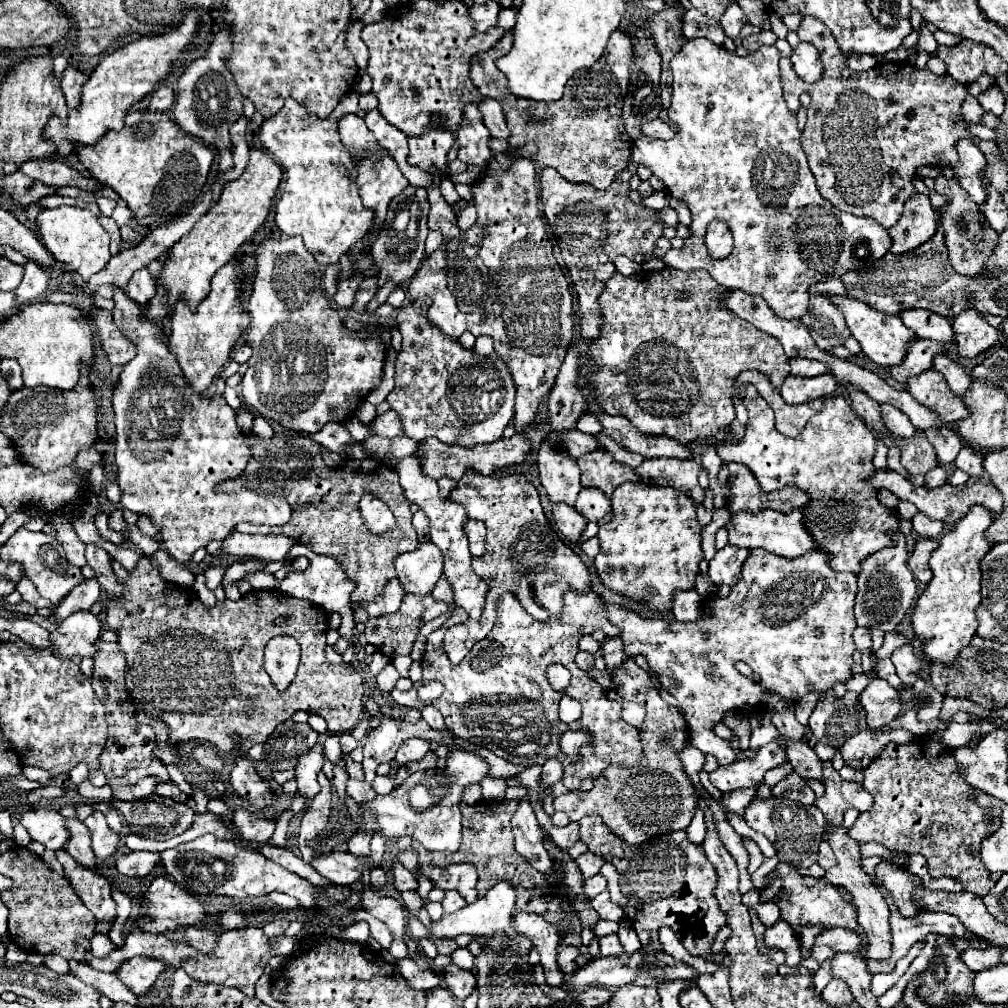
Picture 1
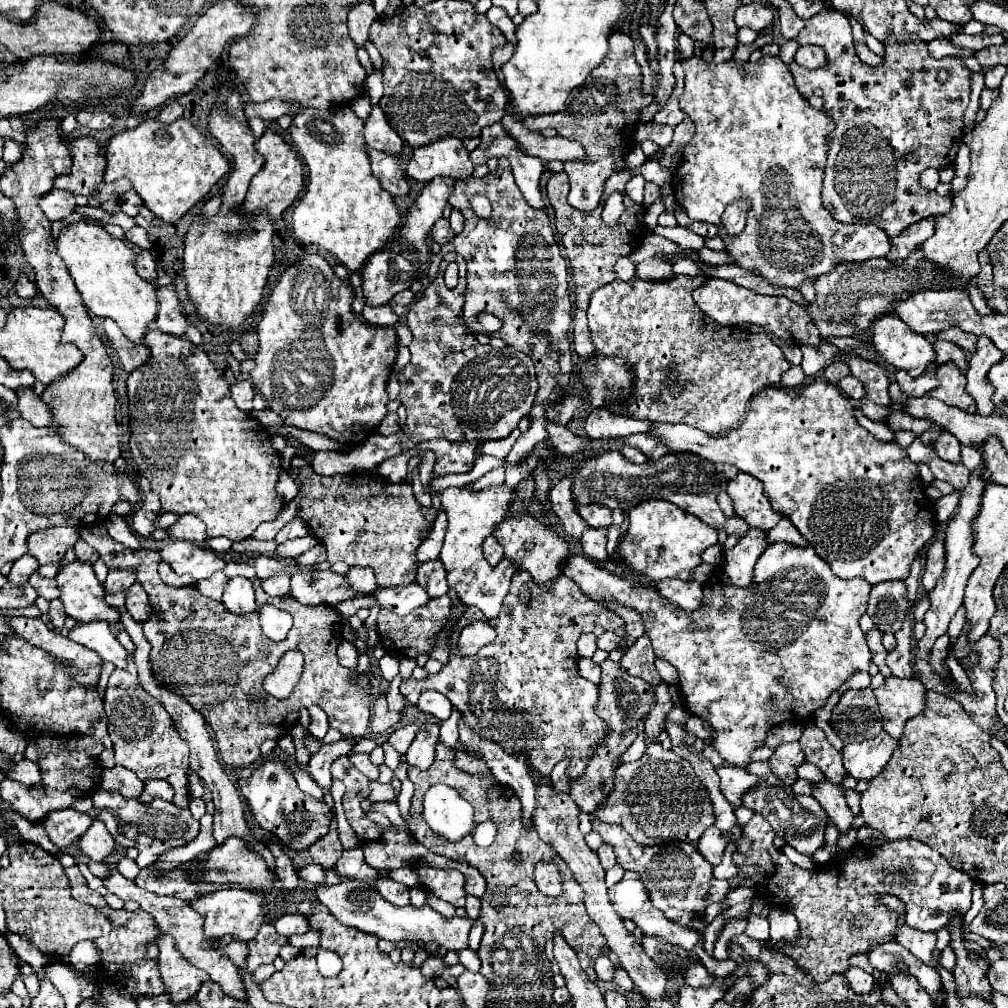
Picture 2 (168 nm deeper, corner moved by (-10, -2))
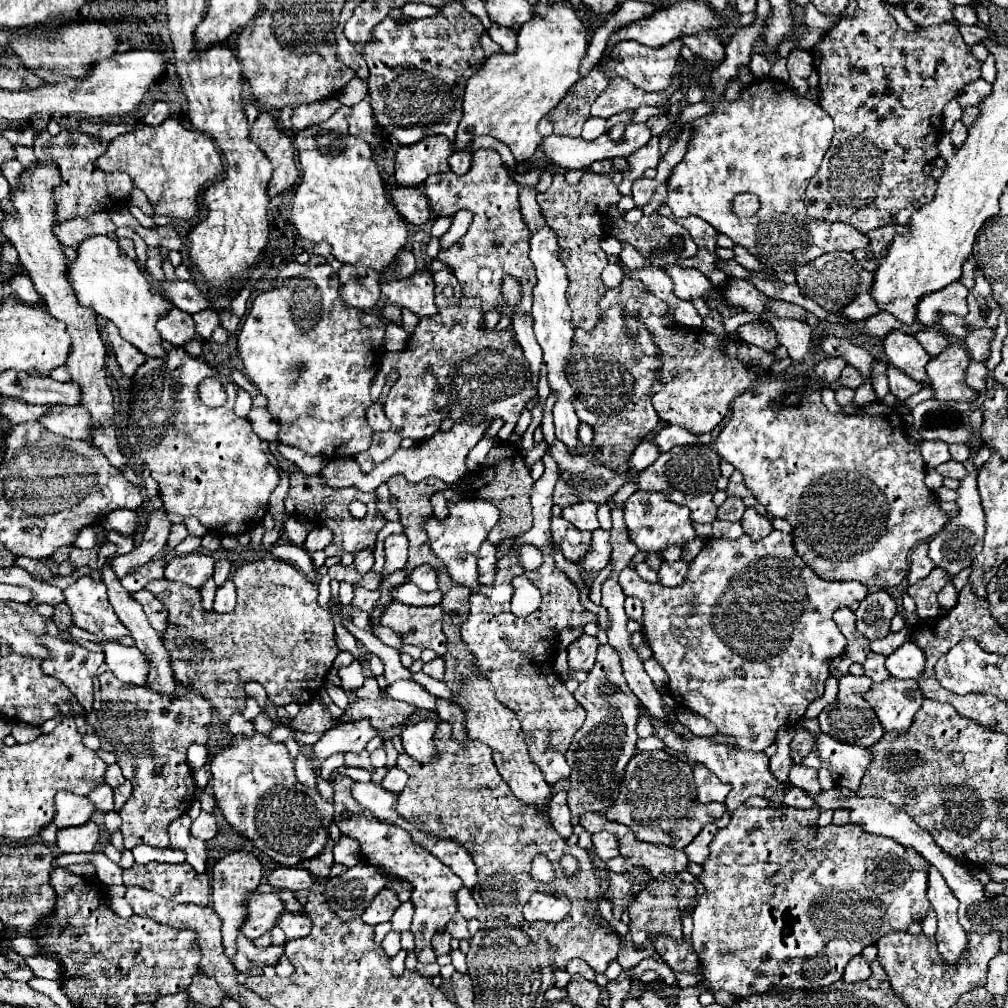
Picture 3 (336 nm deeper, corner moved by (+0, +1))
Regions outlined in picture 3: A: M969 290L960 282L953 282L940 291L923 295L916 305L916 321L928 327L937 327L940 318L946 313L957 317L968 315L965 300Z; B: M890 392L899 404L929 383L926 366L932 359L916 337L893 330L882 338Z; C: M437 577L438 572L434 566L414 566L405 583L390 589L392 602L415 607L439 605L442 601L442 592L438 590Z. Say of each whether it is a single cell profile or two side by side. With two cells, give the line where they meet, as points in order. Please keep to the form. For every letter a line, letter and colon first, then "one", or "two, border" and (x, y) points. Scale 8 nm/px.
A: one
B: two, border (888, 364), (893, 364), (911, 378), (925, 384)
C: two, border (407, 580), (410, 580), (422, 590), (437, 590)

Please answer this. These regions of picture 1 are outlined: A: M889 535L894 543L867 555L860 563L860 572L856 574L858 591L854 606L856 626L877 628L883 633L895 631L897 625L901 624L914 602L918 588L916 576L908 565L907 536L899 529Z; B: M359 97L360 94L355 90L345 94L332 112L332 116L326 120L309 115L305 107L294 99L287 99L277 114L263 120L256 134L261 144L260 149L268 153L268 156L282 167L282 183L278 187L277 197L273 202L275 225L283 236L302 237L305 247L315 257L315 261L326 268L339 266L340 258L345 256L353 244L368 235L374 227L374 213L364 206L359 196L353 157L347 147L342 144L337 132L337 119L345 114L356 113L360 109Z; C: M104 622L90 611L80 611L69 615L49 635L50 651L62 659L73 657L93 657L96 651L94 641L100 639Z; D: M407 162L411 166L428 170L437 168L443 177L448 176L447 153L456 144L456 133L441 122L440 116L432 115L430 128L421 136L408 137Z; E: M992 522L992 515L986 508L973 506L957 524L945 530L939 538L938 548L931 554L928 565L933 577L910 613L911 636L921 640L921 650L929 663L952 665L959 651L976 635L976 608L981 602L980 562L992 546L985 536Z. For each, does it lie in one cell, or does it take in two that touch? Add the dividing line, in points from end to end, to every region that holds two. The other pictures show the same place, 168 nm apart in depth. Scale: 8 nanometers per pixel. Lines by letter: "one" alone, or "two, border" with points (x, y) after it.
A: one
B: one
C: one
D: one
E: one

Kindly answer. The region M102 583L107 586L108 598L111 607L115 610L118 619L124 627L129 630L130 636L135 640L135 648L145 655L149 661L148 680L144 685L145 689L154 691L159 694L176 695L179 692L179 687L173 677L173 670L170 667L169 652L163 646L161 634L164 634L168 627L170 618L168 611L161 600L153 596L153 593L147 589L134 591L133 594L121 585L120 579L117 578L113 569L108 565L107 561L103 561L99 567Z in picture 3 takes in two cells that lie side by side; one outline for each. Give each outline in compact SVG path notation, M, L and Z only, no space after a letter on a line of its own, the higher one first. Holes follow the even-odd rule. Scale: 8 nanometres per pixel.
M107 561L101 563L99 570L102 576L102 583L107 586L111 607L115 610L115 613L123 626L129 630L130 636L135 640L134 647L137 648L141 654L144 654L145 658L148 658L149 673L148 680L144 685L145 689L149 689L149 691L154 691L159 694L178 694L179 687L173 677L173 670L170 667L169 652L167 652L165 646L163 646L161 634L157 633L157 631L149 625L144 612L144 607L137 603L137 600L133 599L132 594L128 593L121 585L120 579L117 578L117 575L115 575Z
M141 589L134 591L133 599L137 600L137 603L144 607L145 615L148 619L149 625L157 631L159 634L164 634L165 629L168 627L170 618L168 611L161 600L153 596L153 593L147 591L147 589Z

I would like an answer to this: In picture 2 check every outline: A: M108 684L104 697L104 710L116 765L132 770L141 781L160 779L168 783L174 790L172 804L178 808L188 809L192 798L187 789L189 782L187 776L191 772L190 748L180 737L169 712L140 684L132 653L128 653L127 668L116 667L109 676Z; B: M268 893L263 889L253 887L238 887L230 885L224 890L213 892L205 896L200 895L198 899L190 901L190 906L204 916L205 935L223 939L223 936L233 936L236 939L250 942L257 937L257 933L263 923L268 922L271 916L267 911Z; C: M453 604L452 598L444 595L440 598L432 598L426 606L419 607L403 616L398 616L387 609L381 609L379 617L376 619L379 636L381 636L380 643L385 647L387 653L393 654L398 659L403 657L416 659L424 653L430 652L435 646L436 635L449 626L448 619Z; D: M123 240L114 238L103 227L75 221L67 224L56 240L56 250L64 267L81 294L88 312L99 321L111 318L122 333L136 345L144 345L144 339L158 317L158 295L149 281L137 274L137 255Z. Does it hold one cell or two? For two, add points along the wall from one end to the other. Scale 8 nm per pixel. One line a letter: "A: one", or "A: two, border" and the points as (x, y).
A: one
B: one
C: one
D: one

